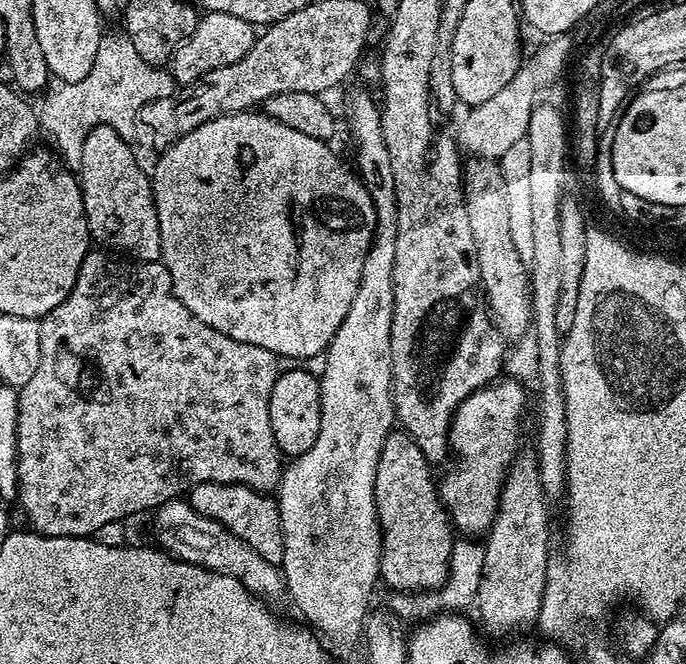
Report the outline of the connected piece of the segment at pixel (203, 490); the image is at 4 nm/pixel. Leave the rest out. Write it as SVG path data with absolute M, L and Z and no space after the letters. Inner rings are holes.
M199 484L187 493L188 503L198 510L200 516L217 520L242 542L246 542L266 562L280 566L284 562L284 531L280 521L280 505L271 495L256 492L247 484Z

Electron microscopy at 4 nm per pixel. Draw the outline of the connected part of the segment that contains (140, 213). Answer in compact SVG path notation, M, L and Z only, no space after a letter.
M106 126L95 127L83 143L82 162L78 169L83 194L83 208L87 218L89 235L123 252L133 252L139 261L161 261L162 234L158 226L156 200L153 198L151 177L140 168L133 150L128 146L123 133Z

